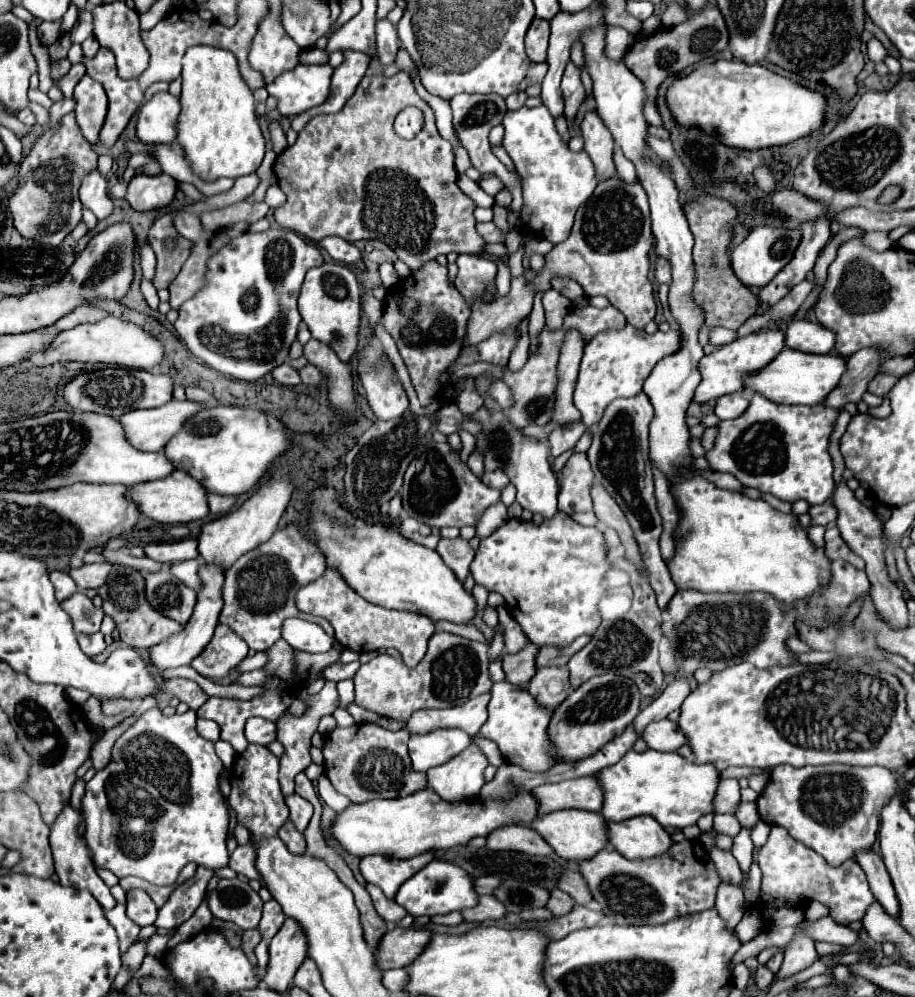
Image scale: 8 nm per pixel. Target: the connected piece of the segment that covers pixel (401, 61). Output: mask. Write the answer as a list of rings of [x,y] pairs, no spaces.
[[[404,47],[398,49],[396,53],[396,59],[394,59],[394,65],[400,69],[400,71],[406,71],[406,73],[418,73],[418,67],[414,67],[414,61],[410,59],[408,51]]]

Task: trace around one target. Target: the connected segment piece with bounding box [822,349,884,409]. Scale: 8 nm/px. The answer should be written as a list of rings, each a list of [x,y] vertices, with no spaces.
[[[860,349],[858,353],[848,357],[846,375],[842,375],[838,387],[834,387],[834,391],[830,391],[830,395],[826,395],[822,403],[826,403],[826,407],[838,409],[842,409],[850,401],[858,403],[866,393],[868,381],[878,373],[882,359],[884,357],[880,357],[874,349]]]

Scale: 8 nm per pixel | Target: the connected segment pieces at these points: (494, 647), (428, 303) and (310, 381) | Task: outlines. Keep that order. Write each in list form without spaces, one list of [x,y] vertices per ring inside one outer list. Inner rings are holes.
[[[500,625],[496,628],[494,639],[489,645],[490,661],[494,661],[499,658],[501,655],[501,649],[504,648],[504,639],[502,633],[500,632],[500,628]]]
[[[438,261],[424,263],[418,271],[410,271],[410,275],[388,293],[382,311],[382,327],[396,341],[422,405],[428,405],[436,399],[436,379],[458,357],[462,341],[466,337],[468,317],[468,305],[450,283],[448,269],[442,267]],[[402,299],[416,301],[416,311],[410,317],[402,313]]]
[[[306,365],[302,369],[298,369],[300,377],[302,377],[302,383],[306,385],[318,385],[318,383],[324,383],[324,375],[314,367],[314,365]]]

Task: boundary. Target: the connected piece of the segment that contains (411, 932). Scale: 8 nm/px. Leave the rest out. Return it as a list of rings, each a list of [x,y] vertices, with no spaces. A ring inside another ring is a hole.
[[[392,927],[392,931],[386,931],[386,935],[378,943],[376,949],[378,967],[384,971],[384,969],[398,969],[412,963],[426,947],[430,935],[432,933],[426,929]]]

